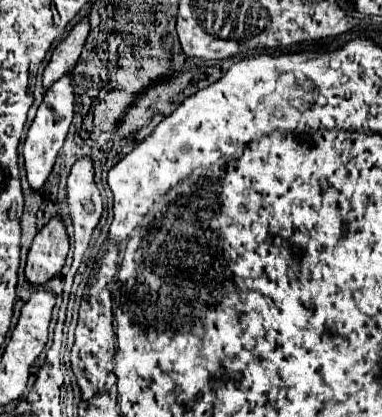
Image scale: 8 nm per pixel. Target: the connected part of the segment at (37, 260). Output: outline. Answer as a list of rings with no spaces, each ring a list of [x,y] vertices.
[[[60,215],[52,217],[34,237],[26,261],[26,279],[32,285],[44,285],[60,273],[68,253],[68,231]]]

